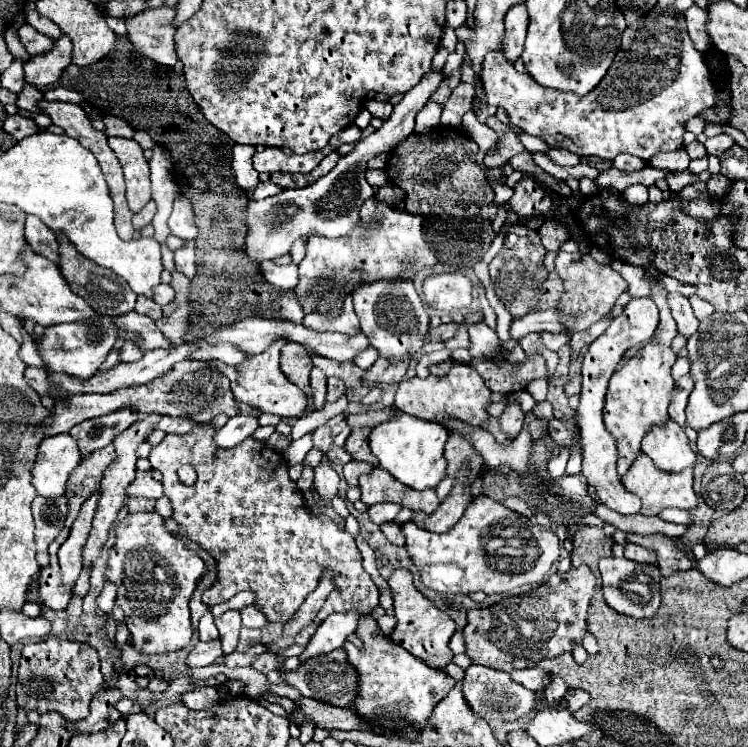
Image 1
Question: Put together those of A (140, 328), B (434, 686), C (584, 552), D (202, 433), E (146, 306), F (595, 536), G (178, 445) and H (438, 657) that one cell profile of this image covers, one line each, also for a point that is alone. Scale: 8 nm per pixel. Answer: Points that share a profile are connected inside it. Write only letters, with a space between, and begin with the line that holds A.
A
B
C F
D G
E
H

